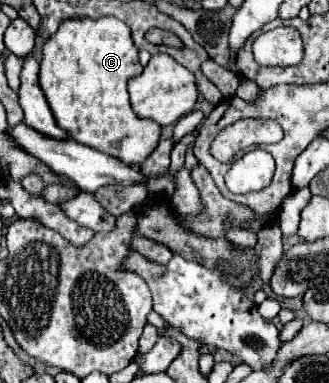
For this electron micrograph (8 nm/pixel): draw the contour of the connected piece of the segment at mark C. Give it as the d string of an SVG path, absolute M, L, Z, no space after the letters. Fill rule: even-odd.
M66 20L44 44L44 58L40 62L40 88L52 108L58 126L64 128L72 140L106 152L124 164L138 166L148 158L160 140L160 126L136 118L130 108L126 84L140 72L142 66L138 62L138 50L130 38L130 28L122 20Z

